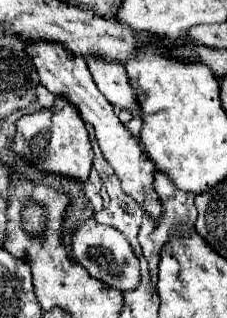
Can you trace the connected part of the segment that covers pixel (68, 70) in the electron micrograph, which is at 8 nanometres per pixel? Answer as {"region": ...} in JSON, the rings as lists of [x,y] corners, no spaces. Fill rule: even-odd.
{"region":[[[26,41],[28,43],[28,55],[32,55],[34,67],[40,75],[40,83],[54,93],[56,97],[68,99],[68,103],[72,103],[78,111],[80,117],[90,123],[94,127],[96,133],[96,143],[100,145],[106,161],[112,165],[112,169],[116,171],[122,189],[126,195],[130,195],[136,205],[142,209],[142,213],[152,219],[158,221],[164,207],[162,201],[158,197],[158,193],[154,191],[154,175],[156,175],[156,165],[148,159],[148,155],[142,151],[140,141],[136,135],[132,135],[124,123],[114,115],[114,107],[108,103],[108,99],[98,91],[88,65],[82,57],[72,55],[68,49],[60,47],[58,43],[44,43],[44,41]]]}

